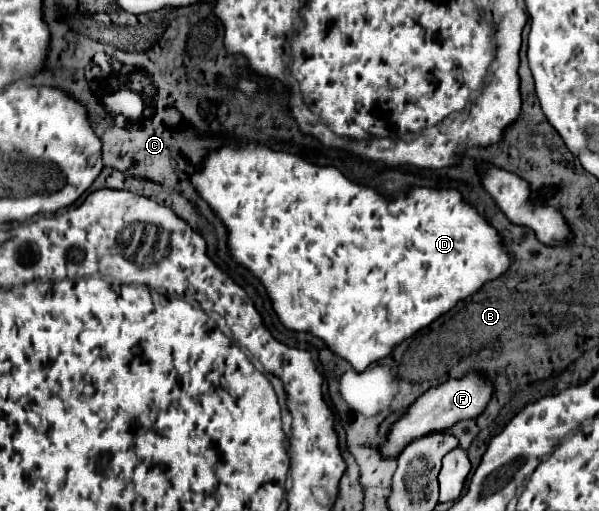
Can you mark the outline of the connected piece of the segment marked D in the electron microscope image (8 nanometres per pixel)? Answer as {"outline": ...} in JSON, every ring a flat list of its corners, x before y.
{"outline":[[248,142,244,146,226,144,226,146,220,146,218,150,210,150,206,154,206,158,202,160,200,172,194,172,190,176,190,182,192,182,194,190,210,204,214,214,226,226,228,252,230,252,232,260,238,262,240,266,244,266,246,270,250,270,264,284,280,322,288,330,310,332,312,336,324,340,326,346,330,346,330,350,338,358,350,362,354,366,354,370,358,370,358,372,362,372,370,364,386,358,392,348,402,344,402,340,410,338,420,328,426,328,428,324,438,320,442,314,446,314,450,308,454,308,458,304,458,300,468,298,468,294,474,294,486,282,500,278,514,262,512,252,506,248,506,244,502,240,502,234,476,210,476,206,464,202,462,194,452,188,436,190,436,188,424,188,424,186,410,186,402,196,388,198,370,186,352,182,334,166,316,166,296,154,276,152,276,150,270,150,268,146,256,144,256,142]]}

